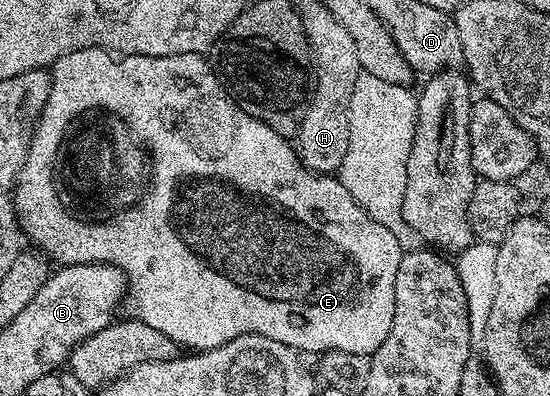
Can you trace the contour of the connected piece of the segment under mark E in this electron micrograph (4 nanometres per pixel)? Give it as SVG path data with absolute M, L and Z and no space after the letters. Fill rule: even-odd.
M81 49L72 51L55 61L50 74L50 109L44 110L42 125L37 127L34 149L28 149L24 159L24 167L20 171L20 188L18 189L18 210L21 221L26 221L28 236L34 237L37 245L44 246L44 254L51 262L64 265L111 265L126 277L127 294L124 298L124 309L131 318L148 323L155 331L160 331L172 339L175 344L186 351L215 349L245 333L264 335L268 339L276 339L276 343L284 343L292 350L303 354L321 355L329 349L340 351L356 351L357 353L375 353L388 336L392 328L392 315L396 311L396 270L400 268L400 259L404 250L396 243L396 235L388 231L388 227L376 223L352 195L348 195L348 187L338 180L337 176L314 173L299 159L295 146L285 137L281 137L268 123L260 123L248 111L244 111L230 97L230 93L216 79L209 60L196 53L180 55L121 55L108 49ZM89 105L107 105L109 109L118 109L150 145L154 145L154 189L148 191L146 201L134 209L134 213L126 213L126 217L118 217L114 225L78 225L78 221L70 221L62 209L57 209L54 189L50 189L50 161L54 161L54 149L58 145L58 133L64 132L66 121L78 113L78 109L87 109Z

